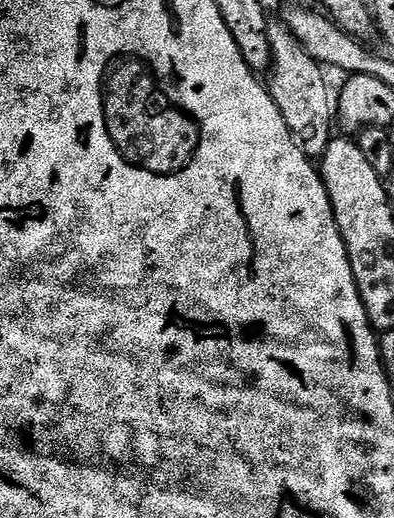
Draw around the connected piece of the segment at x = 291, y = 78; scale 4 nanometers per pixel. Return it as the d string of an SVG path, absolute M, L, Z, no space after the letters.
M268 22L267 36L271 46L269 90L273 101L277 105L277 109L281 109L281 117L285 117L285 125L297 145L297 149L301 149L301 153L308 155L311 160L318 160L325 153L325 149L333 138L333 132L331 132L331 123L333 127L333 91L331 95L331 87L327 84L326 77L323 76L325 74L324 68L305 50L295 32L287 28L286 22Z

